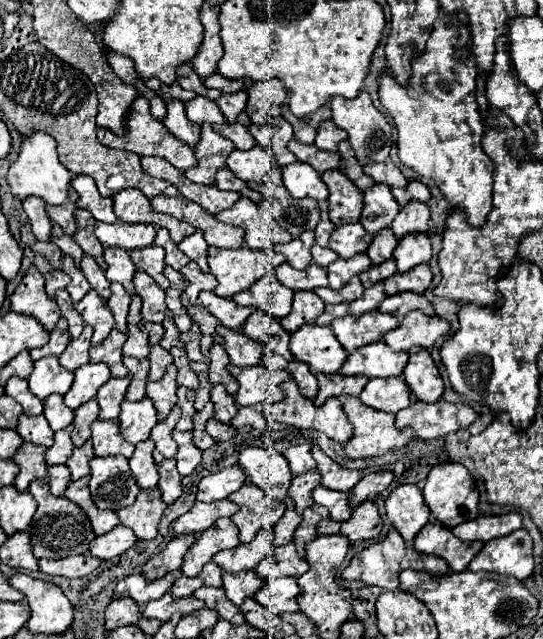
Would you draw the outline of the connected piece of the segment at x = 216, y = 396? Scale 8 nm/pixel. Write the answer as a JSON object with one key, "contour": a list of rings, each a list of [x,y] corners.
{"contour":[[[216,384],[216,386],[212,388],[210,400],[214,402],[214,408],[216,408],[214,418],[216,418],[218,422],[230,422],[230,420],[234,418],[236,410],[238,410],[236,400],[234,400],[232,394],[226,392],[226,388],[222,388],[222,384]]]}

